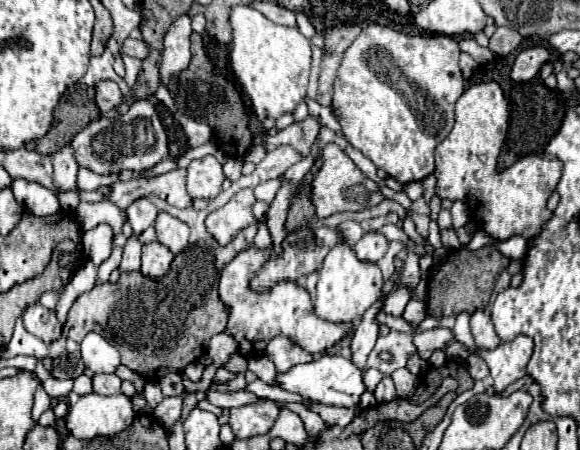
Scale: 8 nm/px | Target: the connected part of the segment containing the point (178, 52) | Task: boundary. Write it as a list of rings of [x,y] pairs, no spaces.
[[[179,16],[165,34],[163,60],[161,60],[161,78],[183,72],[191,62],[191,16]]]

